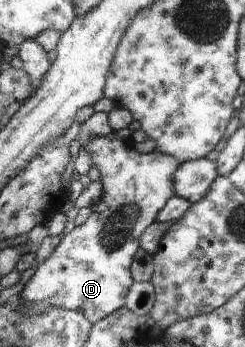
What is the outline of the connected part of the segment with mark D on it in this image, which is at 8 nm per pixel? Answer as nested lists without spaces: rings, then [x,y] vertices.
[[[114,133],[92,139],[84,149],[92,155],[92,165],[100,169],[100,180],[103,186],[101,201],[92,205],[93,211],[84,224],[75,226],[43,264],[39,264],[34,275],[24,285],[19,298],[28,305],[30,314],[42,314],[49,308],[58,307],[66,310],[81,310],[87,319],[94,324],[119,309],[125,308],[125,296],[134,279],[130,270],[133,256],[140,248],[139,238],[142,233],[156,221],[157,214],[173,196],[172,173],[179,163],[171,156],[153,151],[139,154],[134,151],[135,142],[130,138],[119,140]]]

